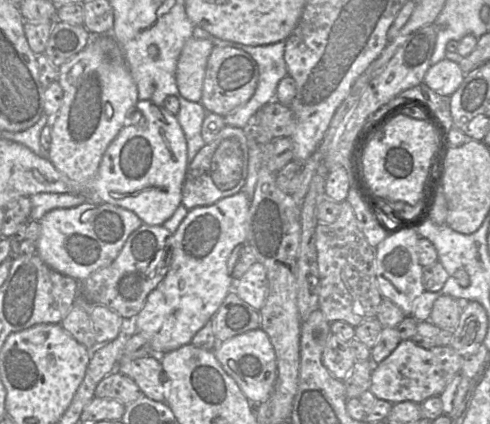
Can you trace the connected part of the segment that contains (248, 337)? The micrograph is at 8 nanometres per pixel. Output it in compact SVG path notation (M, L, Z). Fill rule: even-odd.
M262 328L218 342L212 351L224 371L235 380L249 401L261 403L270 398L277 379L277 362L274 347Z

